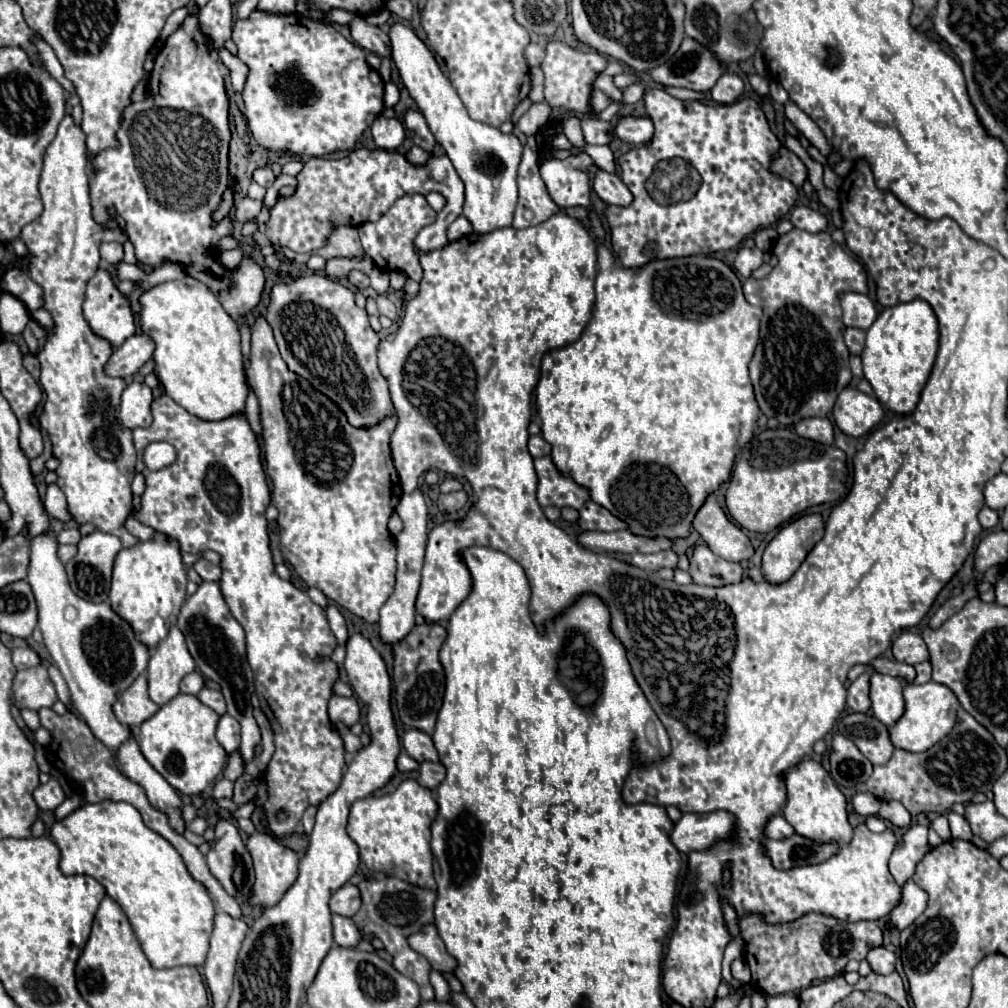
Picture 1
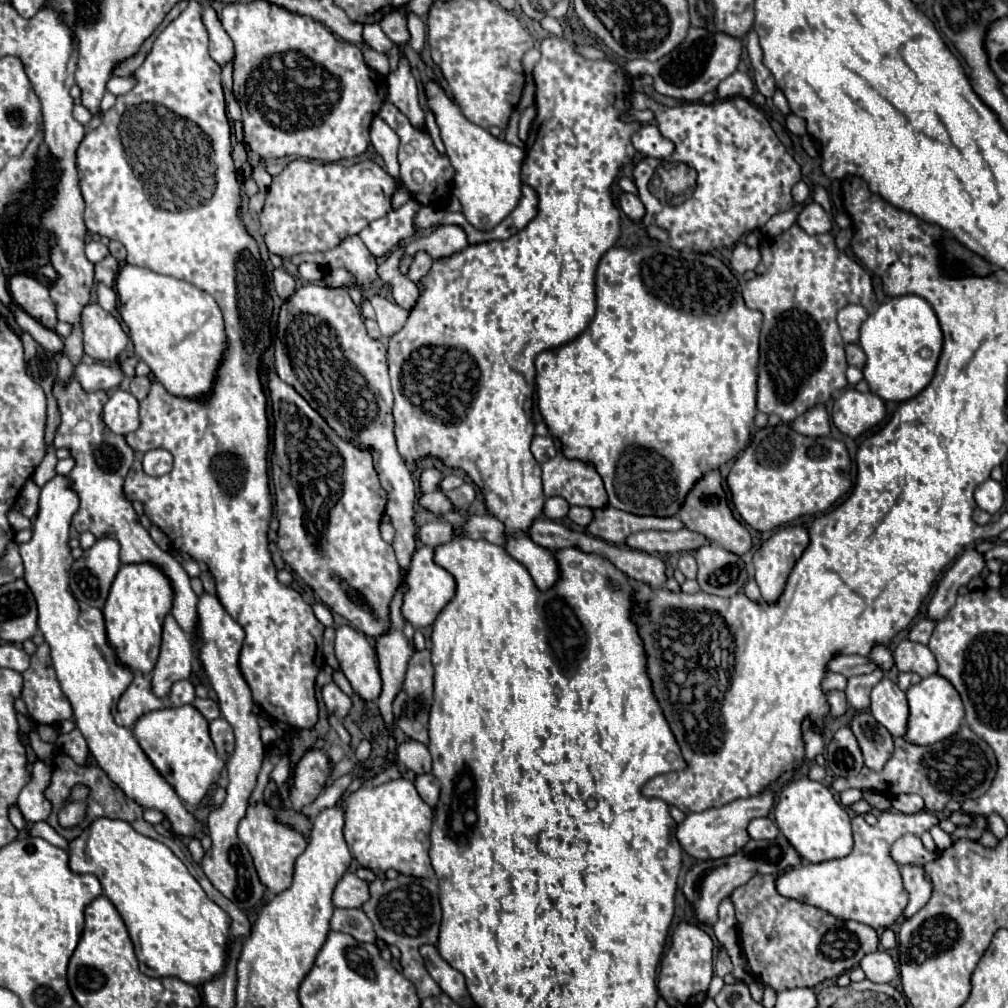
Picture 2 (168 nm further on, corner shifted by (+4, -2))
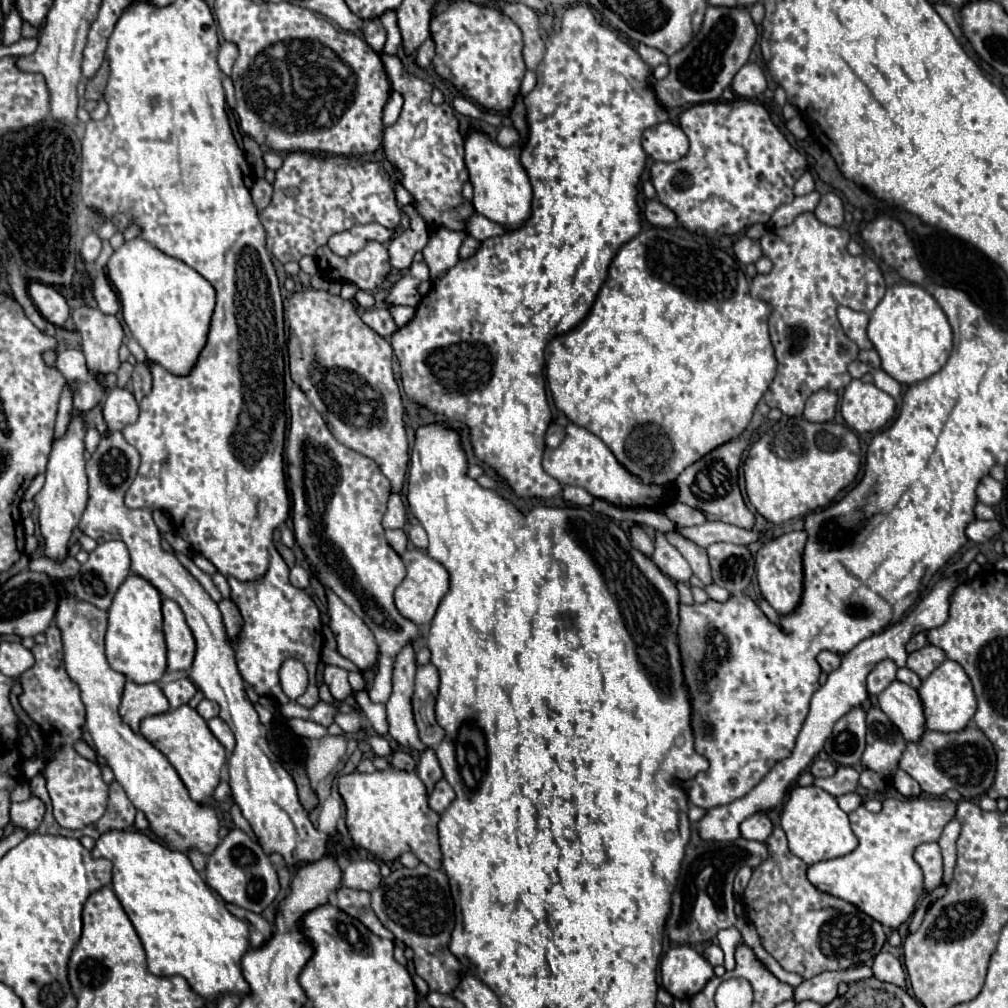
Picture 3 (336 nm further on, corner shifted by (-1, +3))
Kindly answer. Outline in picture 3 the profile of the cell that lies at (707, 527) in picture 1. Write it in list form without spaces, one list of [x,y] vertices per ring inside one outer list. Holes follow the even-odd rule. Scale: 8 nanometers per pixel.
[[[749,428],[737,438],[717,446],[717,450],[711,450],[709,454],[705,454],[705,458],[695,462],[693,466],[685,468],[675,482],[677,500],[691,508],[701,510],[707,516],[707,520],[719,520],[719,522],[727,522],[727,524],[735,524],[735,526],[751,530],[755,518],[753,518],[753,512],[745,506],[739,484],[737,484],[741,456],[743,456],[743,450],[749,446],[751,436],[753,436],[753,430]]]

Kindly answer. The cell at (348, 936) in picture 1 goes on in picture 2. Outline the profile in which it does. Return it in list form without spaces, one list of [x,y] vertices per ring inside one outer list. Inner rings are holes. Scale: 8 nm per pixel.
[[[334,909],[334,915],[330,919],[330,927],[332,927],[332,931],[344,931],[362,943],[376,941],[372,923],[364,915],[362,909]]]

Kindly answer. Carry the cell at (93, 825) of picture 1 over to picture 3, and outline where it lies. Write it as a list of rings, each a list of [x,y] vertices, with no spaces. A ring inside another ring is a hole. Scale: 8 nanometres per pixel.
[[[111,830],[111,832],[105,832],[105,834],[97,840],[97,844],[95,844],[95,848],[93,848],[91,854],[93,854],[95,858],[107,858],[107,860],[113,862],[113,892],[117,894],[117,898],[119,898],[123,910],[127,912],[129,920],[133,922],[133,926],[135,926],[135,930],[137,930],[137,934],[139,934],[139,938],[141,938],[141,942],[143,942],[143,948],[145,948],[145,952],[147,952],[147,964],[149,964],[149,972],[151,972],[151,974],[155,974],[155,976],[175,976],[175,974],[179,974],[179,976],[183,976],[183,978],[187,980],[187,984],[189,984],[199,996],[203,996],[205,1000],[217,1000],[217,998],[223,996],[223,994],[235,994],[235,996],[241,996],[241,998],[247,996],[247,994],[251,994],[249,984],[247,984],[247,980],[245,980],[243,974],[241,974],[241,958],[243,958],[243,954],[249,950],[249,928],[247,928],[247,924],[245,924],[243,920],[235,918],[235,916],[225,908],[225,902],[221,902],[221,900],[217,900],[217,898],[213,896],[213,892],[209,890],[209,886],[205,884],[205,880],[199,876],[199,872],[191,866],[191,862],[189,862],[189,858],[187,858],[185,854],[181,854],[181,852],[171,852],[171,850],[167,850],[165,846],[161,846],[159,842],[151,840],[149,836],[145,836],[145,834],[137,832],[137,830]]]

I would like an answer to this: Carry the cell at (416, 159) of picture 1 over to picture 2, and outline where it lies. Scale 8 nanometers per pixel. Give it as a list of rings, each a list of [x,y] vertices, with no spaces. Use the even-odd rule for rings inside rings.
[[[384,103],[380,113],[378,113],[400,137],[400,147],[398,147],[398,161],[400,161],[400,179],[404,181],[406,189],[412,193],[414,199],[418,199],[420,203],[428,205],[430,201],[444,201],[446,195],[450,193],[450,183],[454,177],[454,169],[448,161],[446,155],[440,155],[436,151],[436,147],[432,145],[432,139],[428,135],[428,131],[422,129],[414,129],[410,125],[410,121],[398,111],[396,105],[392,103]]]

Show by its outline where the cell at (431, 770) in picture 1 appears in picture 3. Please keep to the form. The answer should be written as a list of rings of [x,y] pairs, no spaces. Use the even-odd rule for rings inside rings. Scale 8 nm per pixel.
[[[439,780],[439,782],[435,784],[435,790],[433,790],[431,796],[429,796],[429,806],[431,806],[431,810],[435,810],[437,814],[443,814],[445,808],[453,802],[453,798],[455,798],[455,794],[453,794],[453,788],[449,786],[449,782],[447,782],[447,780]]]

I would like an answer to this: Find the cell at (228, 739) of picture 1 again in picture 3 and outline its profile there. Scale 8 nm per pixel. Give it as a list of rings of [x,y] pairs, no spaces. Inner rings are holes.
[[[211,718],[207,724],[209,724],[209,730],[213,732],[213,736],[225,746],[227,754],[231,754],[233,748],[235,748],[235,738],[233,738],[231,728],[221,718]]]

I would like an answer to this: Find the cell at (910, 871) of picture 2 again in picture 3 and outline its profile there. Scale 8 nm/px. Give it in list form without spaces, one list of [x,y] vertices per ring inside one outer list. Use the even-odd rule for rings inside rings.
[[[937,842],[921,844],[915,850],[915,860],[925,874],[925,890],[935,890],[943,878],[943,860],[939,844]]]

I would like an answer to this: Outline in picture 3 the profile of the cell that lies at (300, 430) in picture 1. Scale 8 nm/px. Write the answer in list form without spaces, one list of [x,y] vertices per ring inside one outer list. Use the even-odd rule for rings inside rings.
[[[299,388],[291,390],[289,408],[291,424],[285,454],[293,496],[295,540],[301,544],[307,562],[315,566],[319,580],[351,606],[375,634],[379,658],[369,698],[373,702],[387,702],[397,654],[421,636],[421,628],[403,618],[393,604],[393,592],[407,570],[399,554],[387,544],[381,526],[391,496],[391,482],[371,458],[353,452],[333,438],[321,414],[317,414]]]

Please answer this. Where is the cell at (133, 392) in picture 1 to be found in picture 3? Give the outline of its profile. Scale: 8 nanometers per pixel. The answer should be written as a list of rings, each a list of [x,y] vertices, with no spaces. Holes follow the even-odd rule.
[[[111,388],[103,402],[103,418],[111,430],[123,430],[127,424],[133,424],[139,416],[139,406],[133,394],[125,388]]]

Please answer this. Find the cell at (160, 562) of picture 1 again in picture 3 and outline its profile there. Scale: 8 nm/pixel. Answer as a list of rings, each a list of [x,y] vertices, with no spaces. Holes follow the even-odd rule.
[[[131,574],[117,590],[109,612],[109,626],[105,634],[105,656],[113,670],[121,672],[137,684],[159,682],[167,670],[167,650],[163,636],[161,594],[141,576]]]

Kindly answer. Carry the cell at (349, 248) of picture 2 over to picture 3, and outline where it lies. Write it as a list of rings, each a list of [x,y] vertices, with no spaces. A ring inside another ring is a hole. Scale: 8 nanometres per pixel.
[[[367,242],[367,246],[347,258],[331,252],[329,246],[321,246],[315,254],[321,274],[331,282],[349,282],[359,290],[375,290],[391,272],[389,252],[379,242]]]

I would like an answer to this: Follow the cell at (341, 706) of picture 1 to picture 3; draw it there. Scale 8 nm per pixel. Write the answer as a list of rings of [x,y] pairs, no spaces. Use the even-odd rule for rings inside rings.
[[[325,666],[325,684],[329,686],[333,698],[337,698],[337,700],[345,700],[347,696],[351,696],[347,670],[343,670],[339,666]]]

